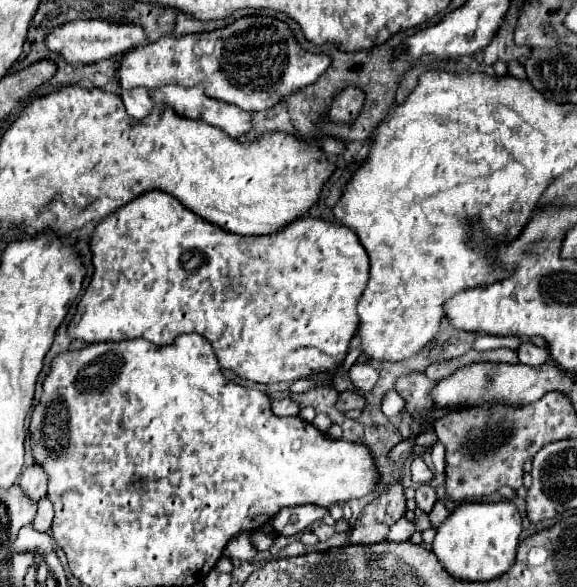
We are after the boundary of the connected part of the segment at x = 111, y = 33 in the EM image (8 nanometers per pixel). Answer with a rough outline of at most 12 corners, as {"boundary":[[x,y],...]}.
{"boundary":[[73,20],[45,38],[69,64],[147,42],[141,26]]}

